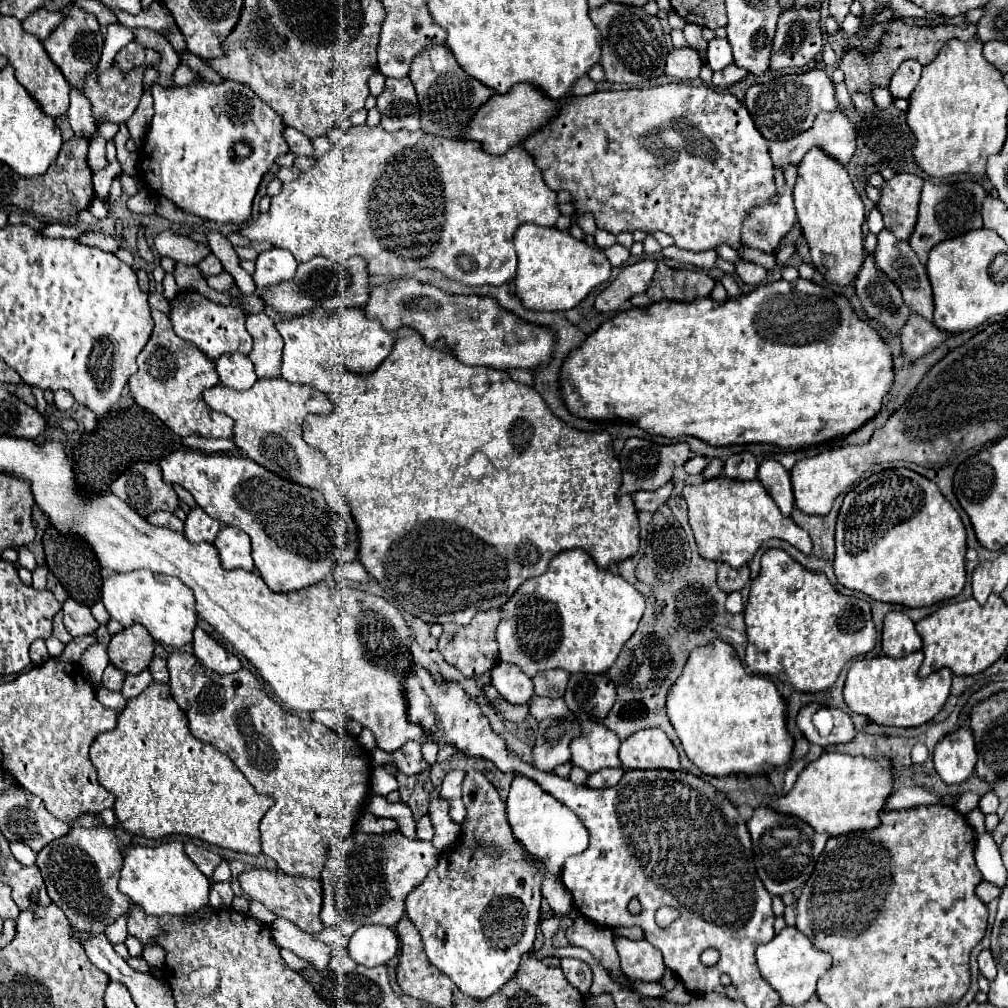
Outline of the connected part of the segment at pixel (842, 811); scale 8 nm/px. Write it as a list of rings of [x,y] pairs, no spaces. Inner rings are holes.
[[[823,752],[817,760],[803,768],[791,792],[777,796],[777,800],[771,800],[767,806],[775,812],[805,820],[817,832],[841,836],[853,830],[871,830],[879,824],[879,812],[891,794],[891,784],[893,778],[887,758],[869,760],[841,752]]]

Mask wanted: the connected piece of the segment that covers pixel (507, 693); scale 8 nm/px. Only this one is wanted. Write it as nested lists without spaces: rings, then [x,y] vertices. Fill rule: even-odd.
[[[499,662],[491,668],[491,684],[511,704],[529,702],[533,696],[533,682],[515,664]]]

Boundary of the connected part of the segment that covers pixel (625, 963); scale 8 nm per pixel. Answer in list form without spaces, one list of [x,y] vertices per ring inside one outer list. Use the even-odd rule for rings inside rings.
[[[613,936],[615,948],[621,958],[621,972],[629,980],[659,982],[665,974],[665,962],[661,952],[647,940],[629,940],[625,936]]]

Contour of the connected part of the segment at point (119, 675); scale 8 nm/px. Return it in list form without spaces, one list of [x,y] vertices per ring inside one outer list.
[[[109,664],[103,672],[103,686],[109,690],[121,690],[123,678],[125,678],[125,674],[121,670],[117,670],[113,664]]]

